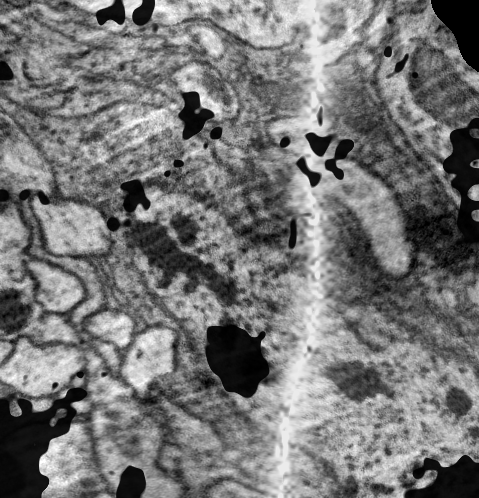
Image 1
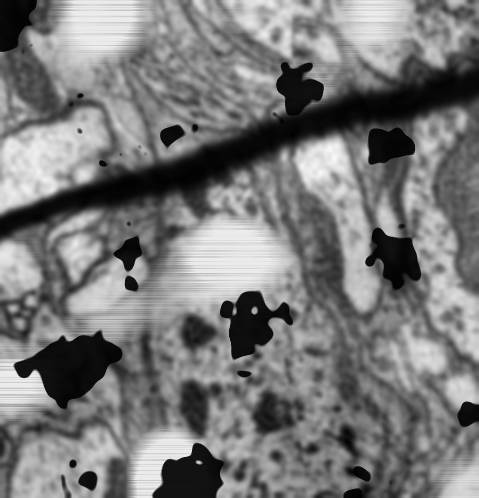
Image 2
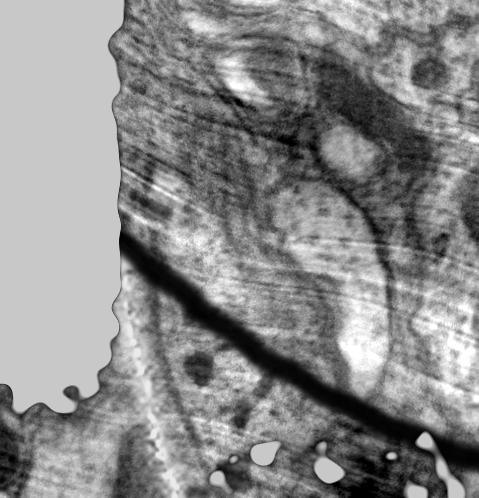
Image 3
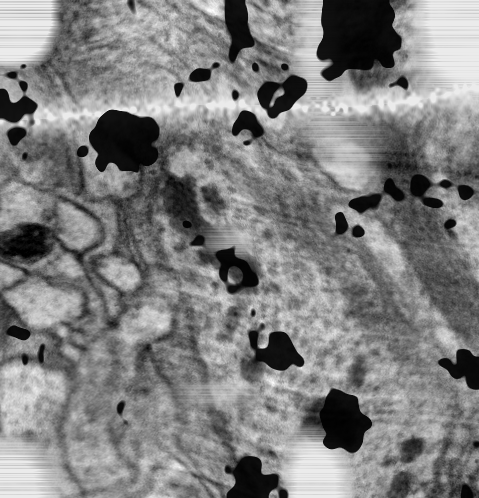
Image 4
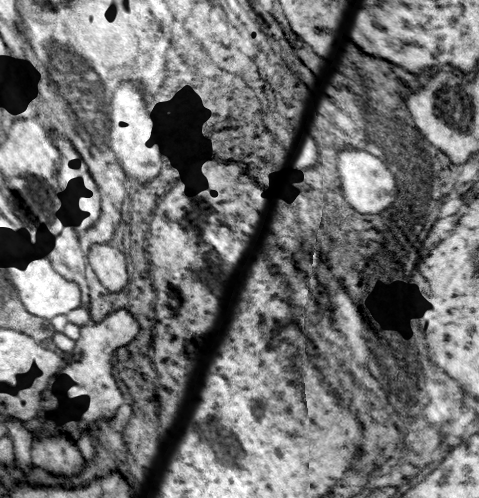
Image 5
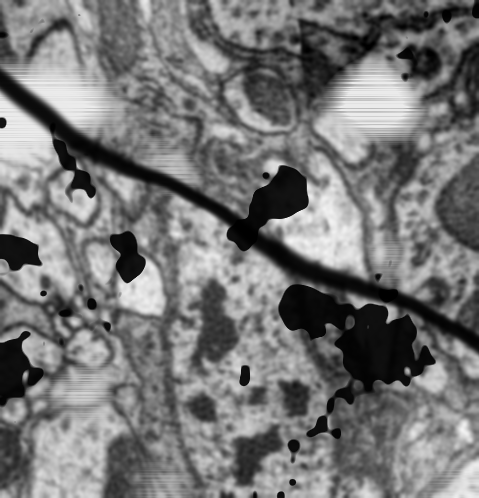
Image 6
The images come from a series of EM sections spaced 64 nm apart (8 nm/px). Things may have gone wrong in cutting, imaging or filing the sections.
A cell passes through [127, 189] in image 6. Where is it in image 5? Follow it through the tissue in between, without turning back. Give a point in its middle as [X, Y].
[132, 134]

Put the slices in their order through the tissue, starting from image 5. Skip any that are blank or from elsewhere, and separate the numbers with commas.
5, 4, 1, 2, 3, 6

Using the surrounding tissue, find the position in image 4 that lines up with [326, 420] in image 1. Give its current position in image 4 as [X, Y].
[272, 449]

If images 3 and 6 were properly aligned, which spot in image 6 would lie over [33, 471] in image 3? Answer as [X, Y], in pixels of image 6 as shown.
[35, 470]

